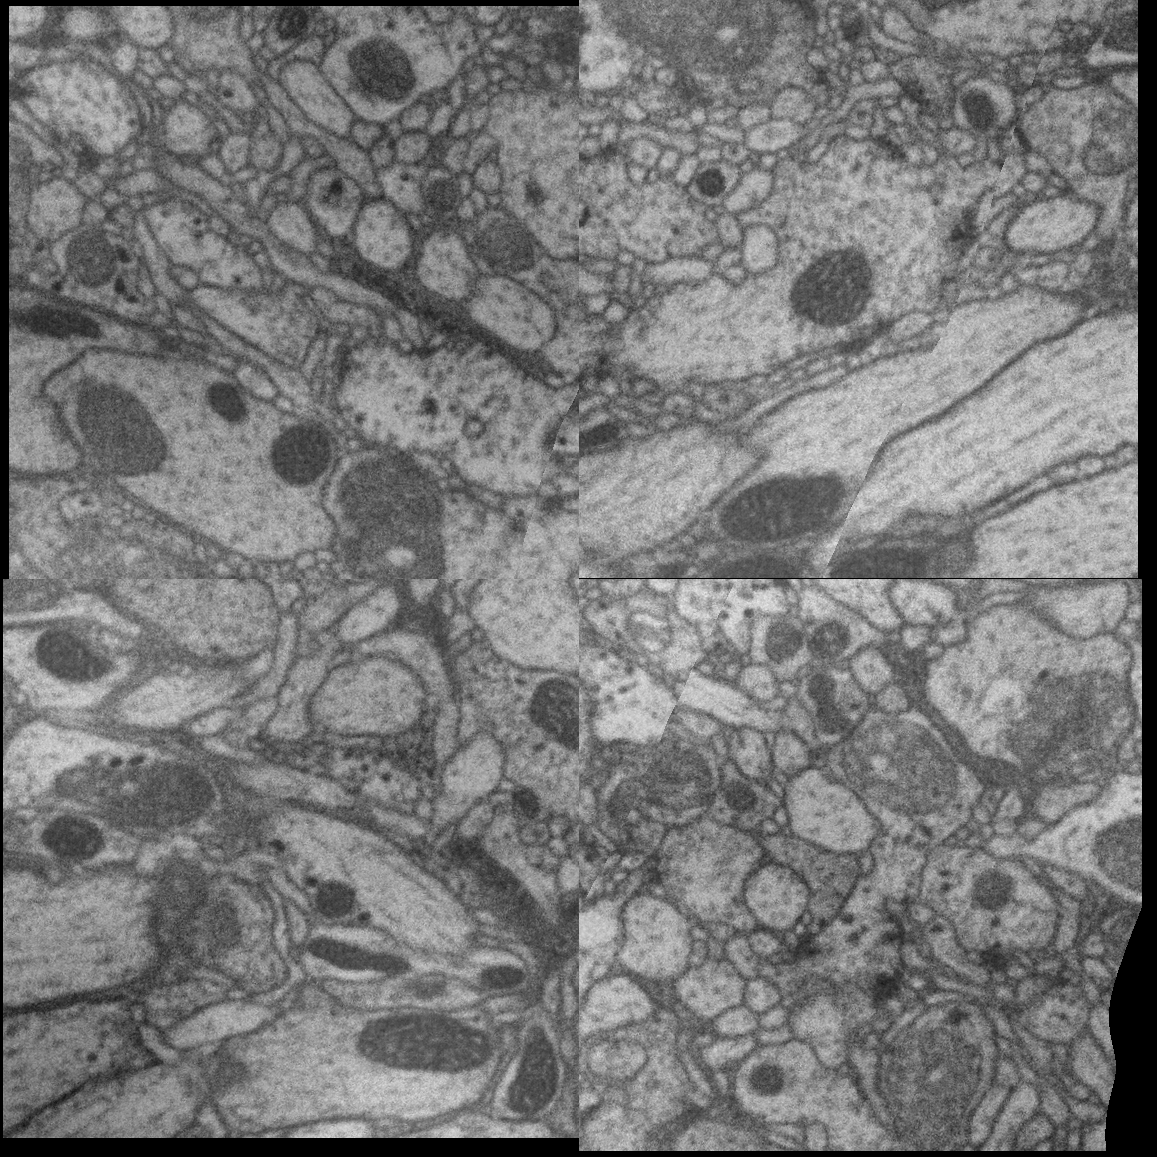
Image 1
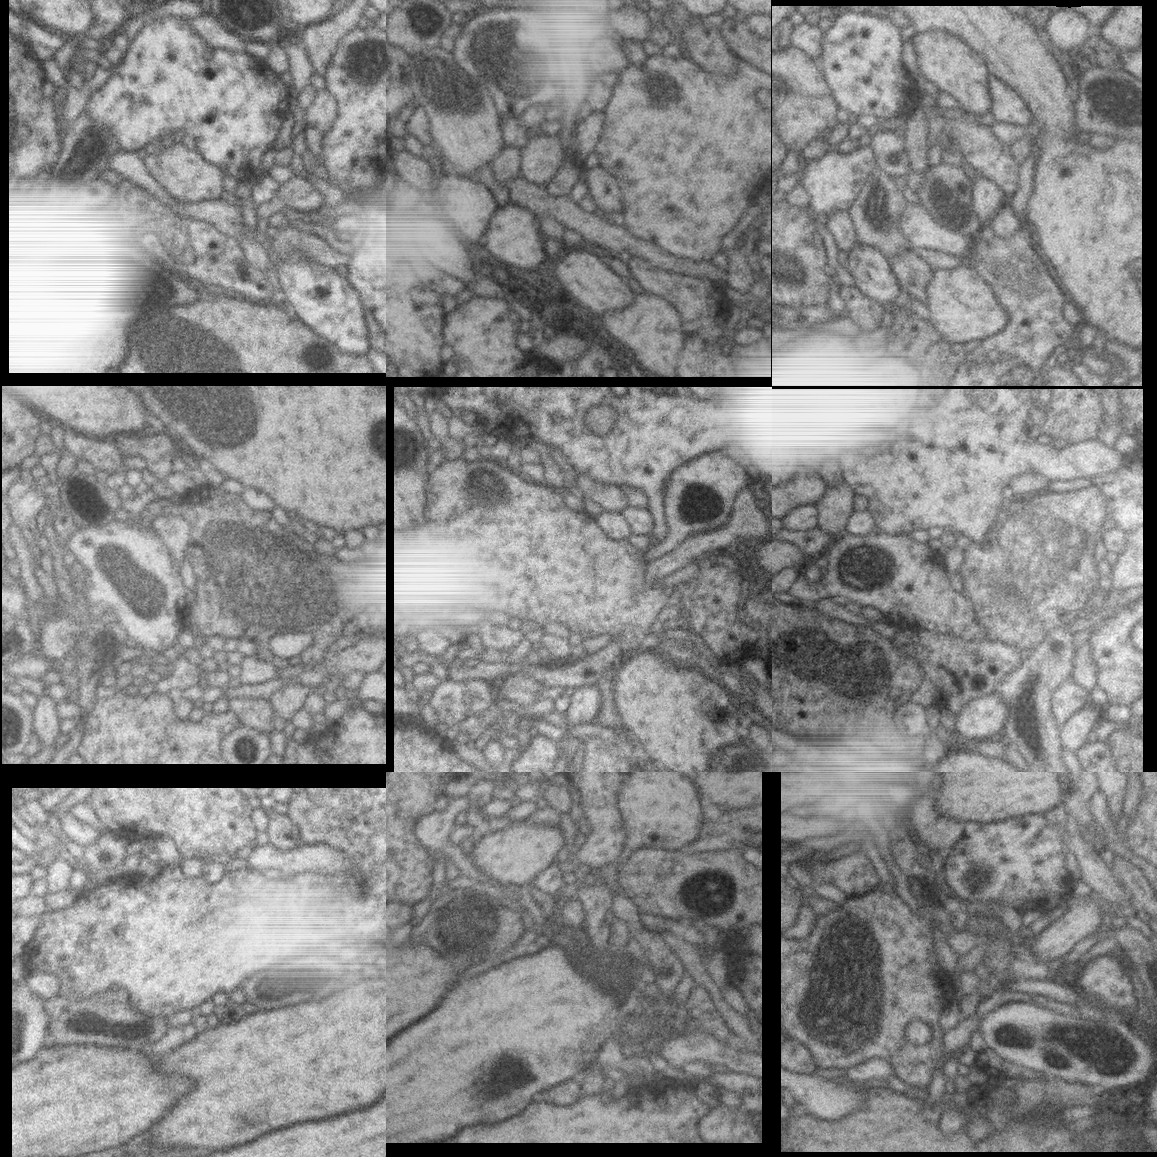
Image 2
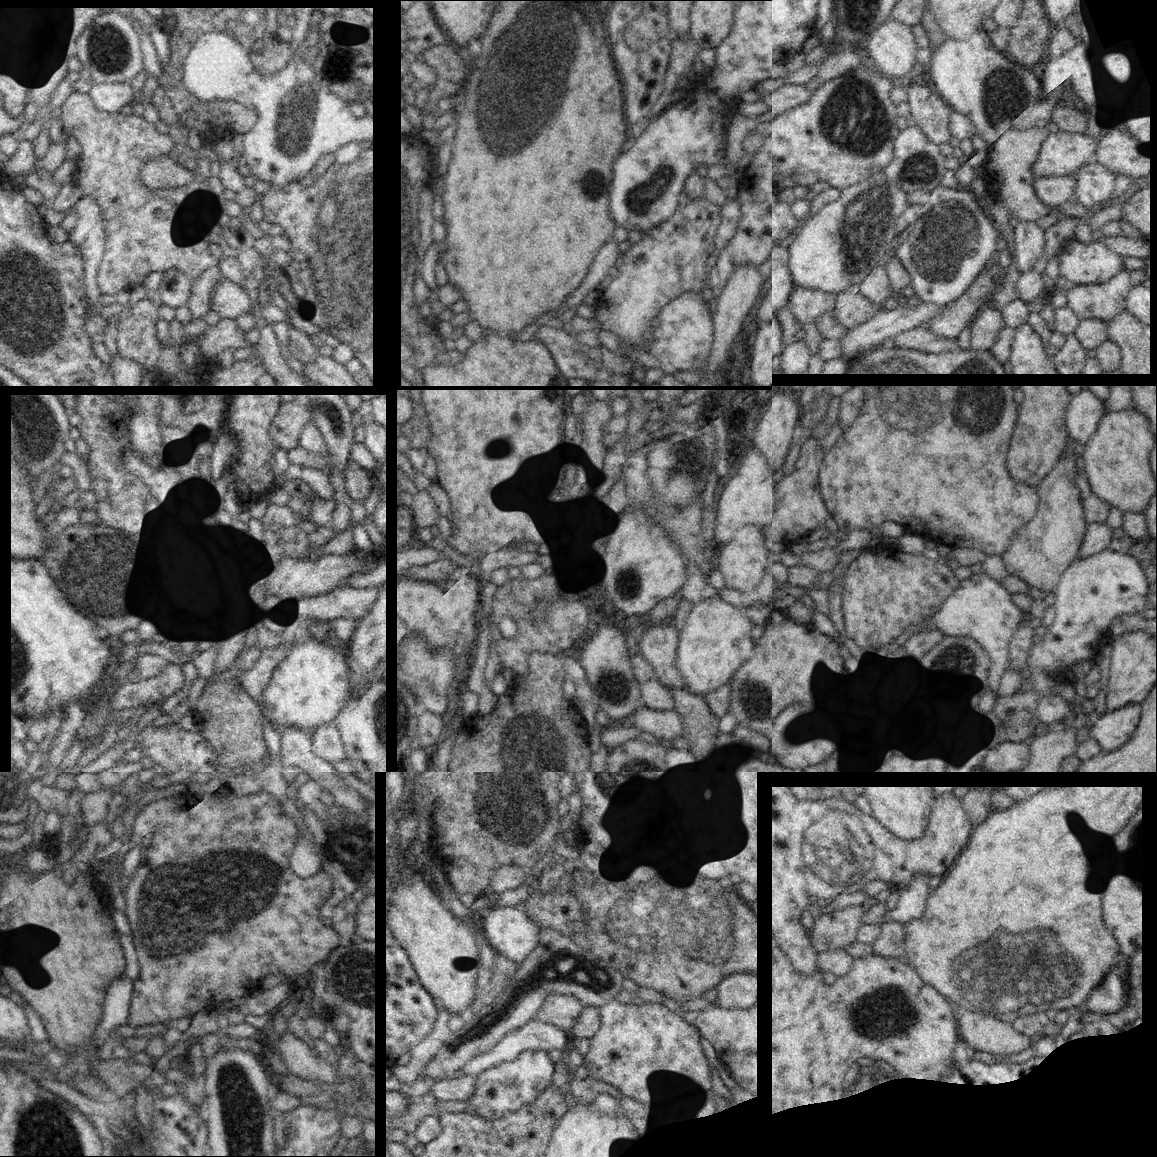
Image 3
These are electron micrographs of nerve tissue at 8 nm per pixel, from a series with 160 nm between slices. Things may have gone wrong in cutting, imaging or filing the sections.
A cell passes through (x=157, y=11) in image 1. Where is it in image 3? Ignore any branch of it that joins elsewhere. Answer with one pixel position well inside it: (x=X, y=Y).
(x=892, y=46)

